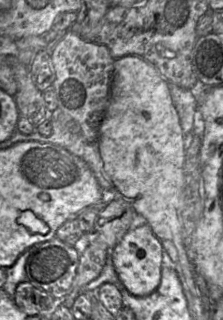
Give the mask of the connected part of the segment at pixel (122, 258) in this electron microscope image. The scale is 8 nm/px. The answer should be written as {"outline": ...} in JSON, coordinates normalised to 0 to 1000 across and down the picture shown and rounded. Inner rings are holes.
{"outline":[[[664,697],[583,716],[502,778],[502,813],[525,859],[561,900],[605,925],[659,925],[717,881],[735,775]]]}

